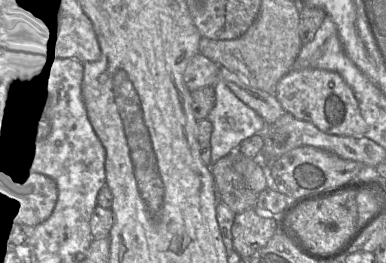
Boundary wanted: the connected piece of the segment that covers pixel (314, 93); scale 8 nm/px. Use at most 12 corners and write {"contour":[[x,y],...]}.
{"contour":[[291,69],[274,95],[322,132],[365,136],[353,90],[336,72]]}

